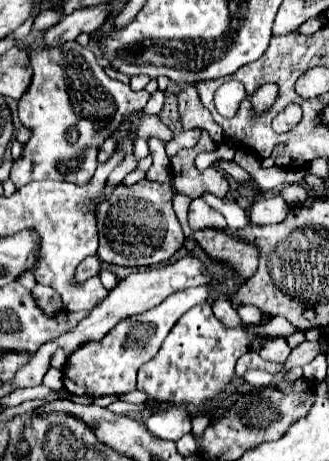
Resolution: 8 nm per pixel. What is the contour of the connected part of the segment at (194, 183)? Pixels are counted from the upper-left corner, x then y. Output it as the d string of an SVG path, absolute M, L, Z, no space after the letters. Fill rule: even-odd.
M201 130L199 142L189 148L189 150L179 150L171 158L171 168L173 168L173 178L175 178L175 188L189 198L199 198L203 192L211 192L216 197L223 199L229 192L229 184L225 174L219 172L213 164L199 172L195 168L195 156L201 152L215 152L217 146L211 140L211 136Z

